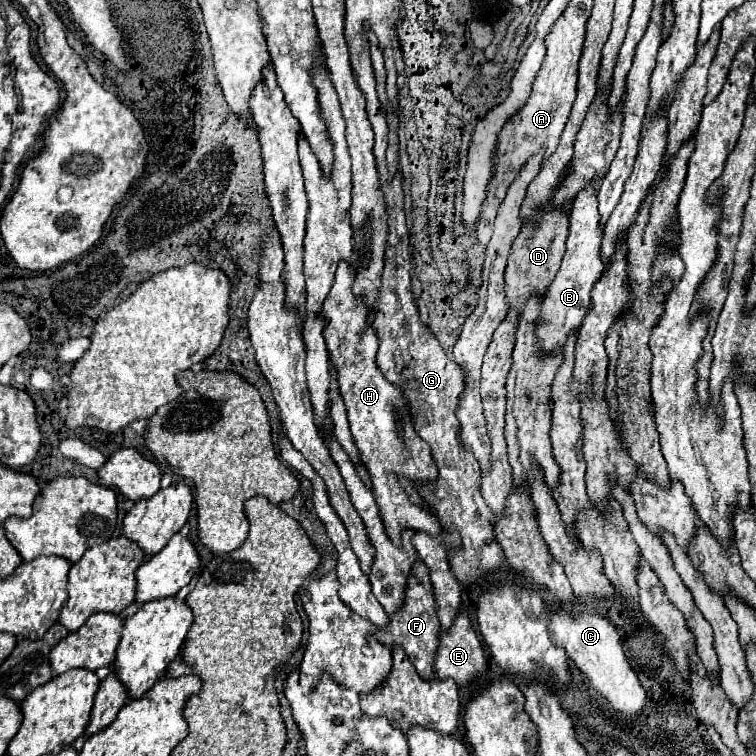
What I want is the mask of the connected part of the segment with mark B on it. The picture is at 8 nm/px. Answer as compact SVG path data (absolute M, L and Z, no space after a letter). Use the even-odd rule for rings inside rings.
M587 184L583 192L575 196L573 208L569 212L569 238L567 238L567 250L561 260L561 268L555 274L555 280L551 282L547 296L543 300L541 310L541 322L537 326L537 340L543 348L543 352L553 352L555 348L563 348L567 342L567 336L579 328L583 322L583 316L591 310L591 288L595 280L599 280L601 272L605 270L605 264L601 260L601 238L603 228L597 212L597 192L599 184Z

